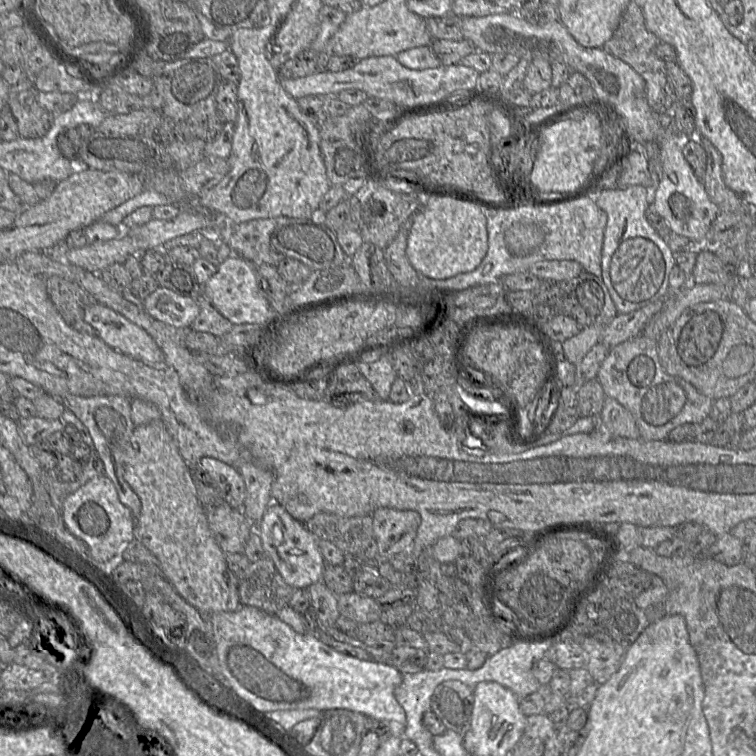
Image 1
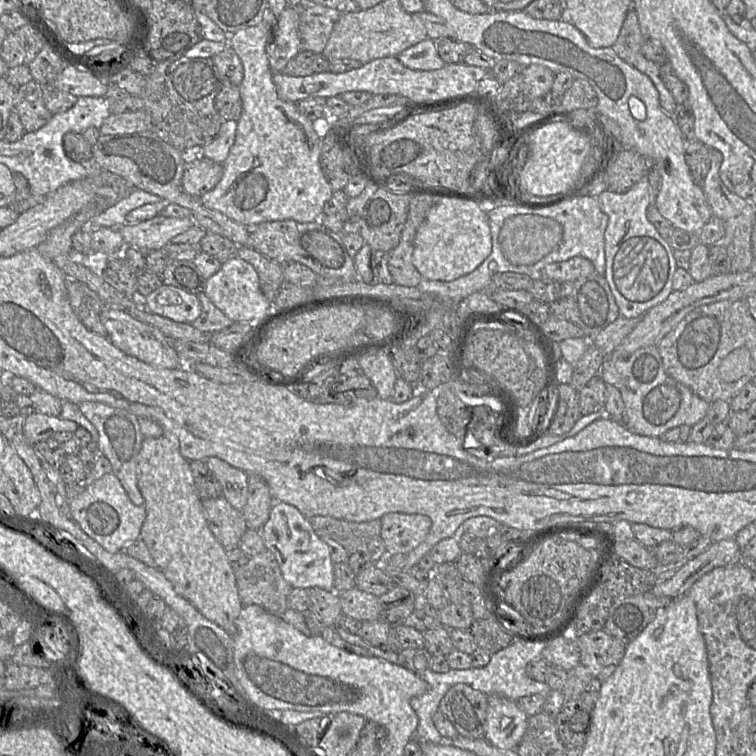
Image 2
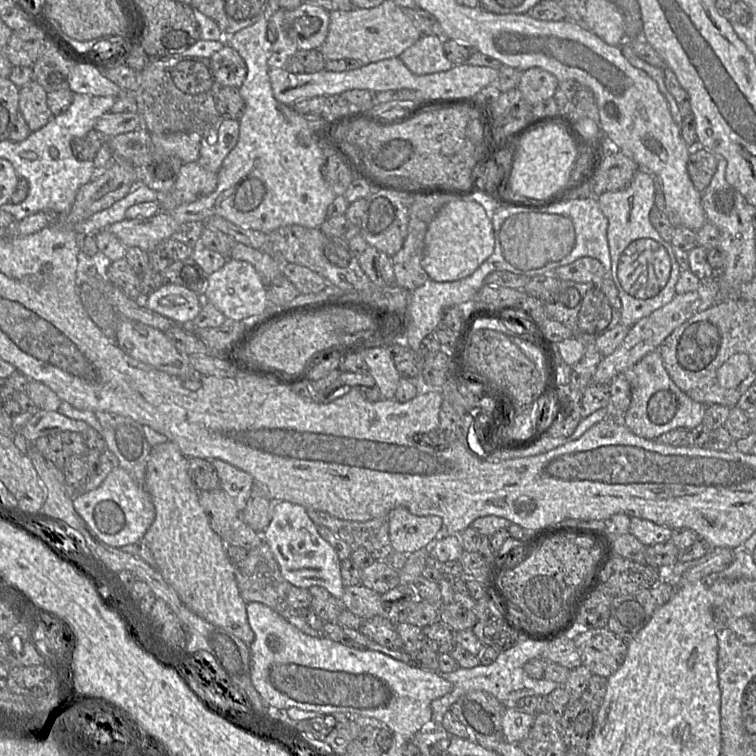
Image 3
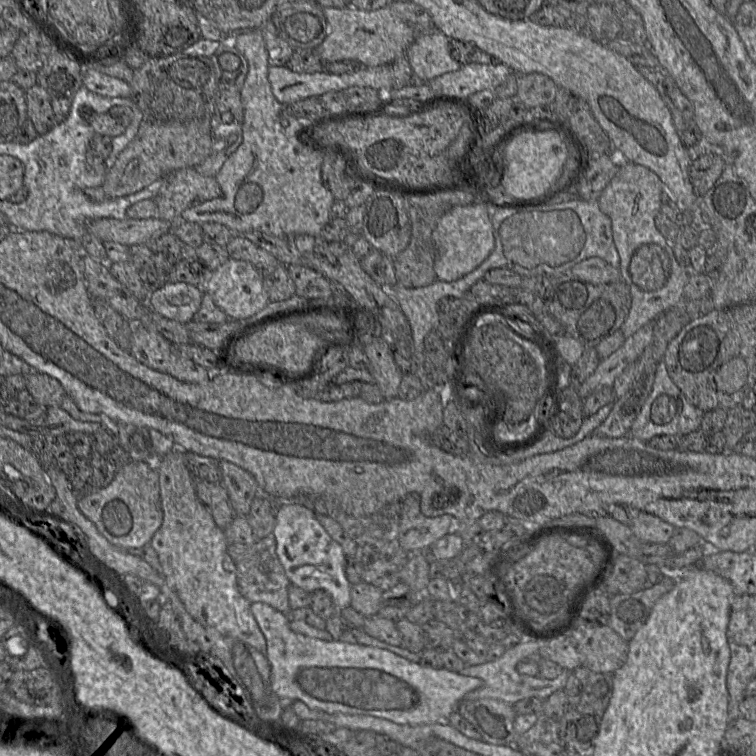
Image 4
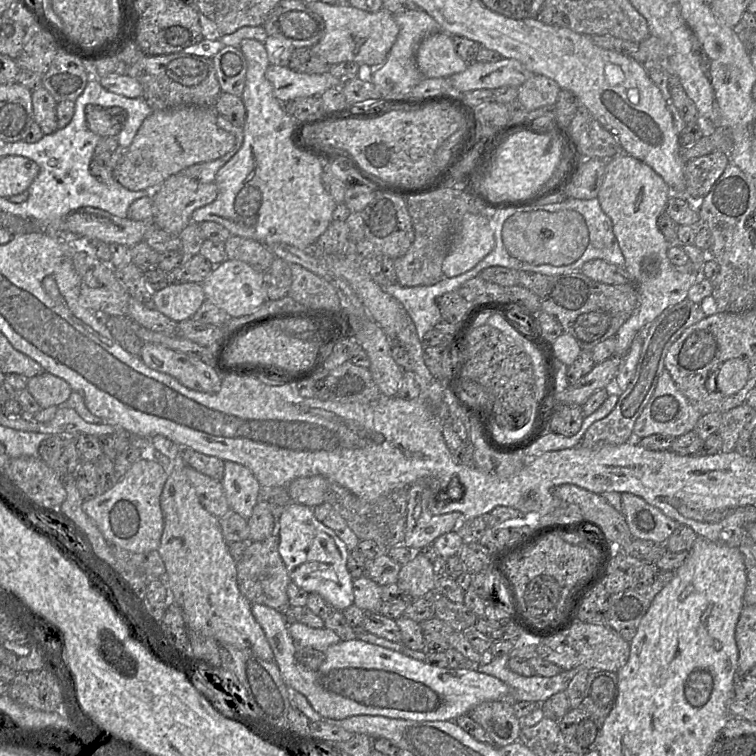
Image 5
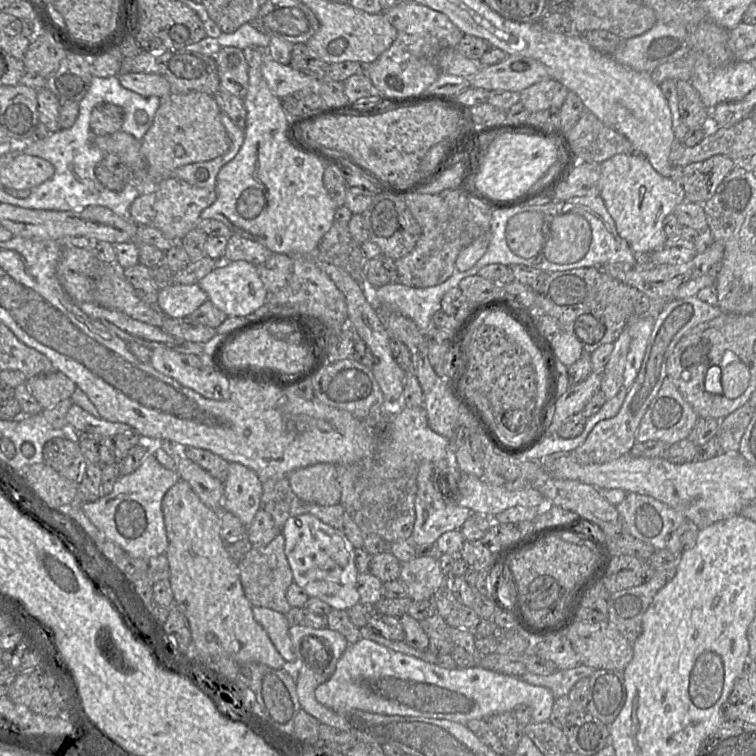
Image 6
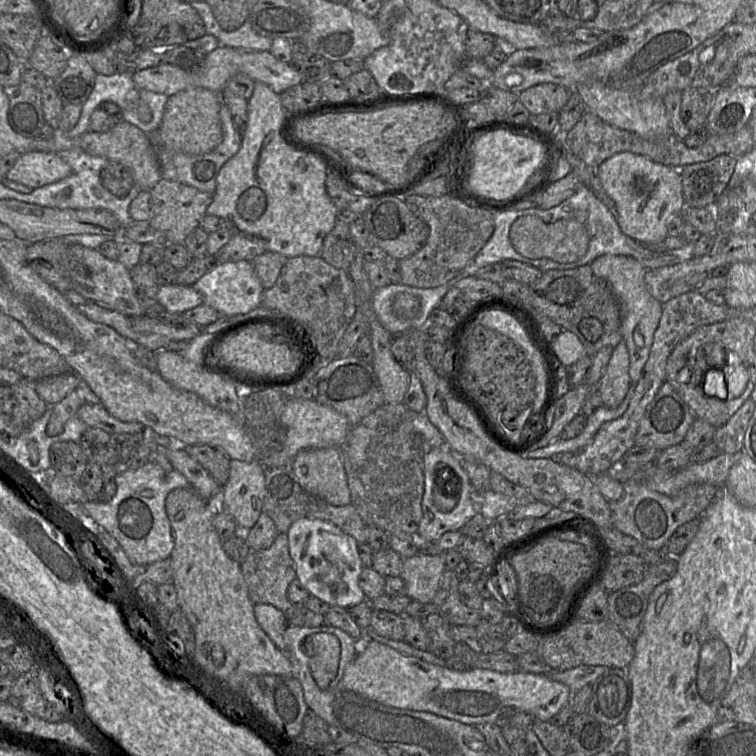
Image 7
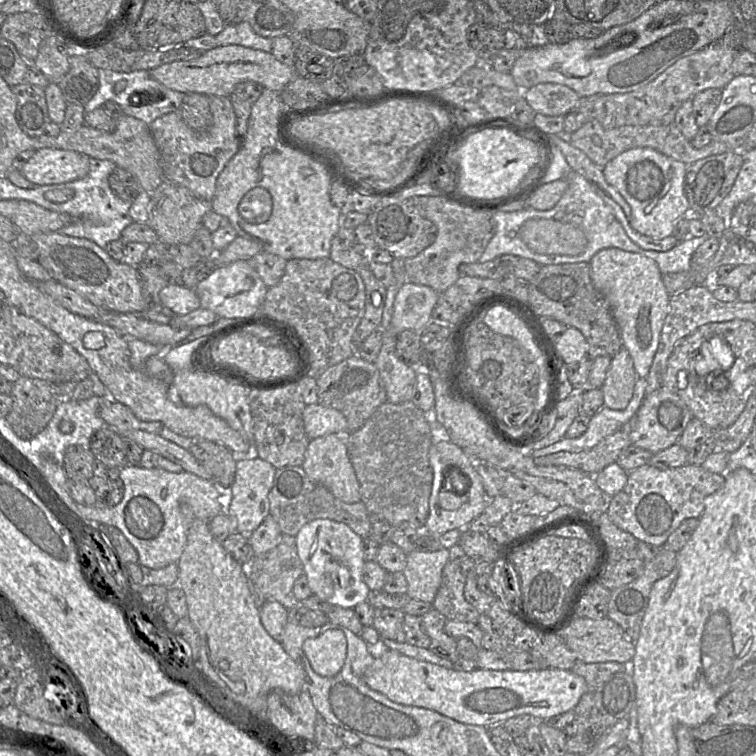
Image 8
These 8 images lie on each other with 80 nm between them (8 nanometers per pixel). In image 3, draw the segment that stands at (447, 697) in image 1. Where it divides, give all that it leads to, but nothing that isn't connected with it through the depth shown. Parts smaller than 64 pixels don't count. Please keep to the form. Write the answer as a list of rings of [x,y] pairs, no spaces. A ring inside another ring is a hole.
[[[470,691],[454,702],[449,711],[466,727],[470,739],[493,750],[504,741],[501,720],[505,706],[485,692]]]

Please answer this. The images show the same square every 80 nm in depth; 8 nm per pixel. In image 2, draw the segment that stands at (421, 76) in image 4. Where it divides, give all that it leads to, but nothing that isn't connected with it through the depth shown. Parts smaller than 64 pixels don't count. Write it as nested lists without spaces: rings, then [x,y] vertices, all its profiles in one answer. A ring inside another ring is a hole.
[[[430,38],[411,46],[396,57],[412,70],[435,70],[445,65],[437,52],[435,41]]]

